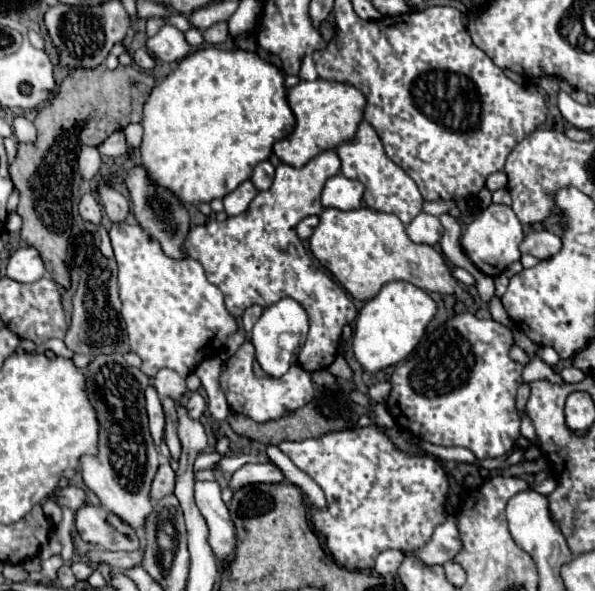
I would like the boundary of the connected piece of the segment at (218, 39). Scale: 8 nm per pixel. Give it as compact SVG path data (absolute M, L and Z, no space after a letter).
M220 21L212 25L210 29L204 29L202 35L204 35L206 45L222 45L228 37L228 21Z

